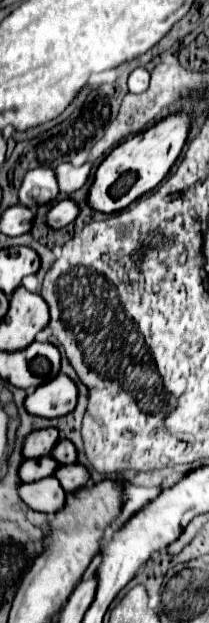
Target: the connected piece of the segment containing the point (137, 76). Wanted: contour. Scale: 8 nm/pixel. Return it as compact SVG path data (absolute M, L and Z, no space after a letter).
M144 67L134 69L130 73L130 77L128 77L128 89L130 89L130 93L142 93L144 89L148 89L148 77L150 77L150 73Z

